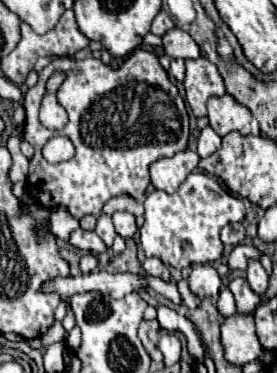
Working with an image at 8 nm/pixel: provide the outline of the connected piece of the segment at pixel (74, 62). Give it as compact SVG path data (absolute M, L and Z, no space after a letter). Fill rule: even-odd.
M135 51L115 69L93 57L57 57L39 73L37 85L27 91L23 101L27 109L23 139L35 147L27 185L39 205L65 205L75 219L81 219L89 213L99 215L105 201L113 195L143 199L149 187L149 163L187 149L189 115L177 87L155 53ZM57 69L67 71L57 99L67 109L69 123L61 131L49 131L39 123L37 113L45 95L45 83ZM55 135L65 135L73 141L75 157L71 161L51 165L41 157L43 145Z

